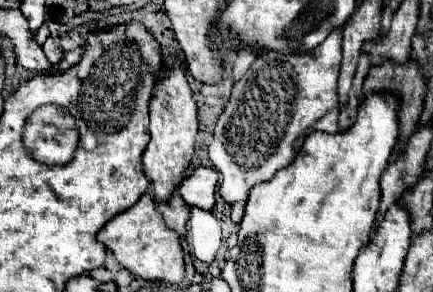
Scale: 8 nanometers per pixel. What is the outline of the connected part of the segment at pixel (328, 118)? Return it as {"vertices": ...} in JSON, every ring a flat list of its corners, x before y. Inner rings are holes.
{"vertices":[[335,28,313,52,261,52,253,66,235,82,229,104,209,144,209,160,223,176,219,192,229,204,245,202,255,184,273,178,277,170,289,166,307,134,315,130,339,130,337,78,341,66,341,38,341,30]]}

